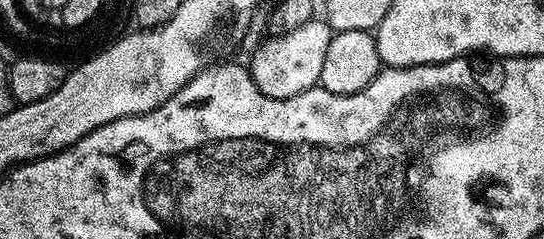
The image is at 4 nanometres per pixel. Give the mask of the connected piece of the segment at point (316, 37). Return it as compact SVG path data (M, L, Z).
M313 17L306 24L282 36L271 35L261 40L253 48L248 70L256 81L260 93L277 99L296 97L300 93L319 86L320 68L324 66L324 56L328 53L328 41L332 32L330 24Z

